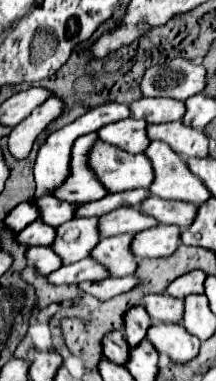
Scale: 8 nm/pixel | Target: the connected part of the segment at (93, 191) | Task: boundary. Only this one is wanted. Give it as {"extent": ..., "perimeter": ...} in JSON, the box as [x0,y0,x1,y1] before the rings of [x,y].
{"extent":[52,133,106,205],"perimeter":[[[88,133],[76,139],[72,147],[72,155],[70,155],[70,179],[66,179],[66,183],[62,183],[58,191],[52,191],[56,199],[82,205],[88,201],[102,199],[106,195],[106,189],[96,181],[86,161],[86,155],[96,139],[98,139],[96,133]]]}

